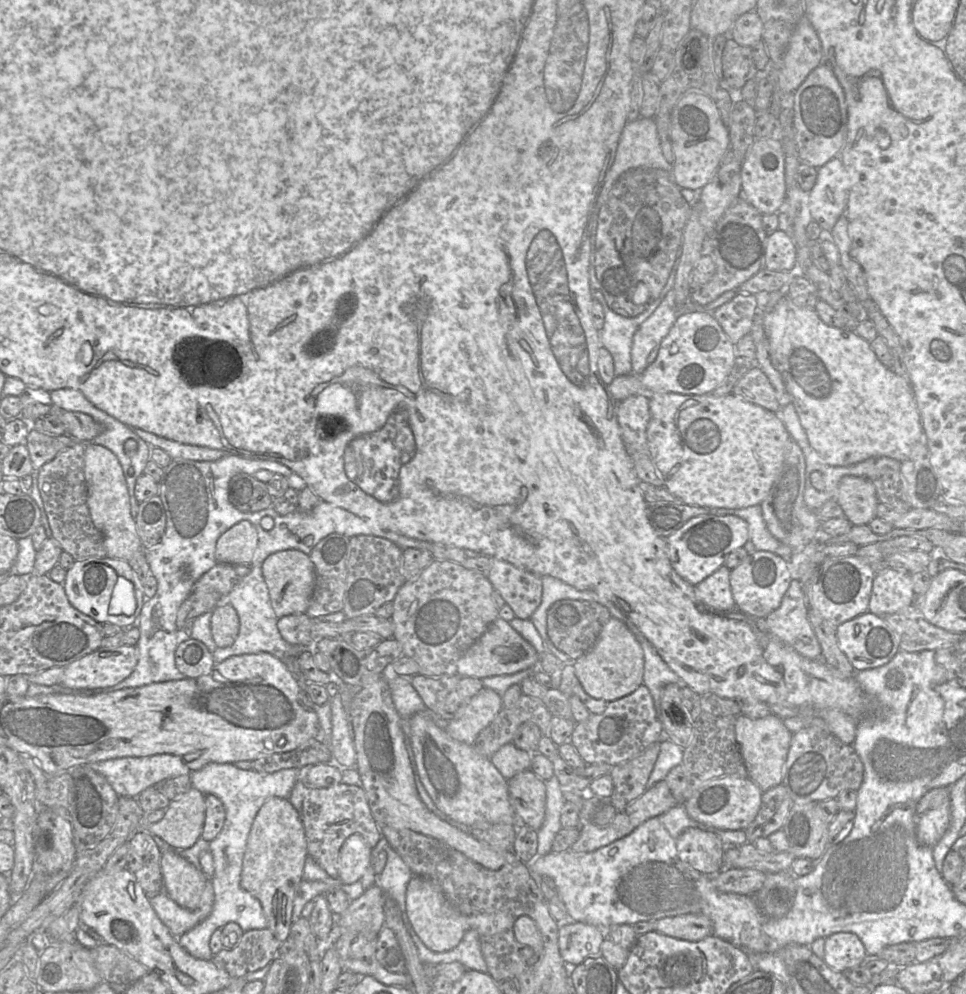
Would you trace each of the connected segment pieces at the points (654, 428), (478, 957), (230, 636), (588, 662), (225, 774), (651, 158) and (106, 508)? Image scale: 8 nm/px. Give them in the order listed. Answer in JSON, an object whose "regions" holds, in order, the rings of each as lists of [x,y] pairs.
{"regions":[[[[655,393],[649,401],[650,421],[647,427],[649,456],[663,479],[663,487],[683,504],[714,509],[742,509],[760,505],[768,495],[778,477],[786,453],[786,443],[790,438],[783,421],[774,413],[761,406],[743,400],[734,394],[716,397],[712,393],[703,395],[683,395],[677,393]]],[[[407,928],[406,930],[411,936],[417,948],[419,959],[423,964],[442,964],[458,961],[468,970],[487,972],[487,965],[482,955],[477,930],[469,929],[456,947],[440,953],[431,952],[424,943],[419,942],[413,932],[409,932]]],[[[217,606],[213,609],[211,633],[218,648],[231,646],[238,636],[239,629],[239,616],[232,606]]],[[[613,616],[603,626],[593,648],[572,665],[585,692],[606,702],[625,697],[643,684],[643,649],[626,624]]],[[[209,763],[198,771],[190,774],[191,785],[204,795],[213,794],[223,803],[226,810],[224,826],[218,836],[209,842],[209,849],[214,860],[214,874],[210,878],[214,889],[214,905],[211,914],[196,927],[177,938],[179,944],[194,958],[211,960],[213,954],[210,949],[210,938],[217,929],[222,929],[227,923],[237,923],[244,932],[255,929],[267,928],[267,921],[262,906],[257,898],[241,887],[241,873],[243,858],[246,850],[248,835],[252,823],[264,804],[271,797],[288,798],[295,783],[301,778],[305,770],[296,768],[281,769],[276,772],[257,772],[254,770],[243,770],[234,764]]],[[[638,118],[633,122],[627,122],[620,134],[614,160],[605,181],[615,184],[621,175],[636,168],[658,169],[667,172],[672,170],[672,164],[663,155],[654,118]]],[[[97,443],[86,444],[84,473],[90,516],[104,537],[107,557],[128,562],[135,553],[145,552],[137,533],[135,518],[131,513],[126,478],[116,455]]]]}

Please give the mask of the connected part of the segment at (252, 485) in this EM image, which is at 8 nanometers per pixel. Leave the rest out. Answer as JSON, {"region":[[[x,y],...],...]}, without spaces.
{"region":[[[239,473],[229,482],[230,503],[244,513],[258,512],[272,507],[273,499],[264,482],[251,475]]]}

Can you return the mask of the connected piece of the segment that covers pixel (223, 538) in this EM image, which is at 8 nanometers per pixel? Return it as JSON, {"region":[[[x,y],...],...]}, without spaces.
{"region":[[[242,521],[219,537],[215,558],[217,563],[250,565],[257,546],[258,533],[255,526],[249,521]]]}

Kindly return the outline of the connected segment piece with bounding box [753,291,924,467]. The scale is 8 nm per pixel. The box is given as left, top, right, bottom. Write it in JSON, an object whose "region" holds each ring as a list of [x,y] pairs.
{"region":[[[786,291],[753,295],[757,297],[762,312],[771,361],[781,374],[801,426],[819,457],[834,467],[854,465],[876,456],[900,462],[909,459],[914,445],[923,441],[924,428],[906,376],[885,367],[870,343],[855,332],[826,325],[815,309],[797,306]]]}

